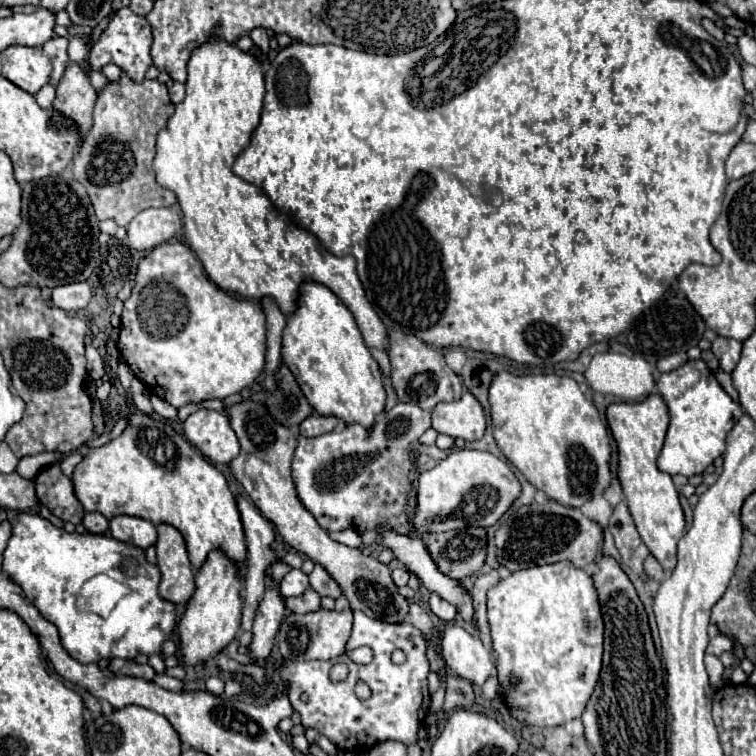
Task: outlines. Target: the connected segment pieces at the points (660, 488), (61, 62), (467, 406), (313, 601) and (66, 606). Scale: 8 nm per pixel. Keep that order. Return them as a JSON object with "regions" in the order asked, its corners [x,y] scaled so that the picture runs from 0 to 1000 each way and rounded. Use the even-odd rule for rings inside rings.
{"regions":[[[[861,520],[856,528],[840,533],[808,533],[803,538],[803,560],[811,581],[816,583],[816,634],[824,644],[824,655],[843,702],[861,734],[882,755],[888,755],[896,745],[896,716],[906,705],[906,684],[888,631],[874,626],[866,612],[885,562],[882,536],[869,520]]],[[[70,49],[57,60],[57,70],[70,81],[70,97],[67,97],[67,110],[70,112],[75,112],[75,104],[83,99],[89,83],[91,83],[89,60],[91,60],[89,49]]],[[[615,517],[607,530],[578,533],[570,544],[570,565],[578,573],[589,573],[599,581],[631,583],[642,573],[642,546],[634,530]]],[[[406,779],[401,787],[396,790],[382,790],[377,792],[377,800],[382,808],[388,811],[409,811],[409,808],[419,808],[419,803],[425,800],[425,790],[414,782],[414,779]]],[[[25,679],[25,681],[15,689],[15,694],[17,694],[17,705],[15,705],[15,713],[12,713],[12,718],[9,718],[9,726],[7,726],[7,731],[4,731],[4,755],[12,758],[12,763],[33,782],[36,792],[52,806],[52,811],[54,811],[60,819],[65,819],[65,821],[78,832],[81,853],[91,861],[91,866],[97,866],[97,872],[102,872],[104,877],[128,877],[131,872],[152,872],[152,869],[160,869],[160,872],[179,872],[179,869],[187,866],[187,864],[189,864],[189,866],[202,866],[202,864],[210,864],[210,866],[213,866],[213,853],[216,853],[216,848],[218,848],[218,845],[226,845],[226,840],[229,840],[229,832],[231,832],[231,813],[234,813],[234,811],[231,811],[231,800],[224,798],[224,795],[218,795],[218,792],[210,787],[210,753],[208,753],[208,747],[200,747],[200,745],[192,739],[192,729],[189,729],[187,724],[179,724],[179,721],[173,721],[173,718],[155,716],[155,713],[142,710],[142,708],[89,705],[89,702],[73,697],[67,689],[57,687],[54,681],[44,681],[44,679]],[[168,737],[176,737],[176,739],[181,739],[181,745],[184,745],[184,758],[176,761],[176,763],[171,763],[171,774],[176,776],[176,787],[171,787],[171,784],[173,784],[173,776],[171,776],[168,771],[160,771],[160,769],[152,769],[152,766],[144,763],[144,761],[155,761],[155,766],[165,766],[163,742],[165,742]],[[102,806],[104,806],[107,811],[118,813],[118,819],[107,819],[107,813],[102,813]]]]}

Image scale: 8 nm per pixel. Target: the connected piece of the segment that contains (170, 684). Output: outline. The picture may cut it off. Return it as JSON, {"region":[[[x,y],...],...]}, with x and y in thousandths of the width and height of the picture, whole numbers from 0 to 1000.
{"region":[[[205,893],[205,896],[200,898],[200,903],[216,909],[216,911],[221,911],[221,914],[231,914],[231,917],[239,917],[239,914],[242,914],[242,901],[229,898],[229,896],[224,896],[224,893]]]}

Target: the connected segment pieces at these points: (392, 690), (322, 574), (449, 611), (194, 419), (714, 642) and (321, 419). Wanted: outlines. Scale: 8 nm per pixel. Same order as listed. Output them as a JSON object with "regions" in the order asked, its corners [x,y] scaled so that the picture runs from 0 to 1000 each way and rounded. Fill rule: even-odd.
{"regions":[[[[470,808],[467,835],[456,858],[464,861],[478,853],[493,858],[493,874],[485,880],[467,877],[459,864],[438,874],[374,874],[369,882],[369,893],[372,901],[382,909],[382,927],[388,938],[398,946],[398,956],[403,962],[419,964],[451,993],[485,999],[499,983],[509,980],[530,980],[536,988],[552,983],[552,967],[560,959],[570,930],[570,919],[565,911],[567,874],[562,866],[562,845],[557,835],[538,821],[512,824]],[[522,858],[536,861],[538,874],[533,880],[517,877],[517,864]],[[448,874],[459,877],[462,896],[451,903],[440,903],[435,898],[435,885]],[[472,901],[488,906],[488,925],[480,927],[470,919]],[[398,917],[409,919],[409,930],[401,930],[396,925]]],[[[417,745],[417,753],[409,758],[409,771],[422,787],[435,787],[440,792],[446,792],[451,787],[451,776],[443,771],[443,766],[422,745]]],[[[570,784],[567,803],[570,803],[570,808],[573,808],[581,819],[586,819],[586,821],[599,821],[599,819],[604,816],[604,806],[602,806],[602,800],[597,800],[594,795],[583,792],[578,784]]],[[[263,541],[242,560],[245,578],[282,612],[303,612],[316,602],[316,583],[298,546]]],[[[948,840],[938,848],[938,856],[935,856],[935,864],[940,866],[954,866],[956,861],[967,861],[970,858],[970,848],[962,843],[962,840]]],[[[409,549],[398,562],[396,562],[396,575],[403,575],[403,578],[419,578],[419,575],[427,575],[427,573],[435,573],[446,565],[448,554],[446,552],[430,552],[430,549]]]]}

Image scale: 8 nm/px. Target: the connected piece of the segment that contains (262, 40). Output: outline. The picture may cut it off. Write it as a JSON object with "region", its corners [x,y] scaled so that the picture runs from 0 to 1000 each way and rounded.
{"region":[[[337,36],[337,38],[332,41],[332,52],[335,52],[335,57],[337,57],[348,70],[356,67],[356,49],[353,49],[353,41],[351,41],[348,36]]]}

